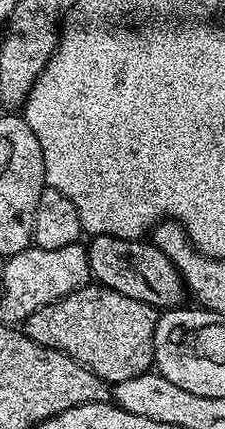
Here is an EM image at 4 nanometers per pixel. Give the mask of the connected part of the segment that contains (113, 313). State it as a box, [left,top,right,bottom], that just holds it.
[23,283,158,383]

